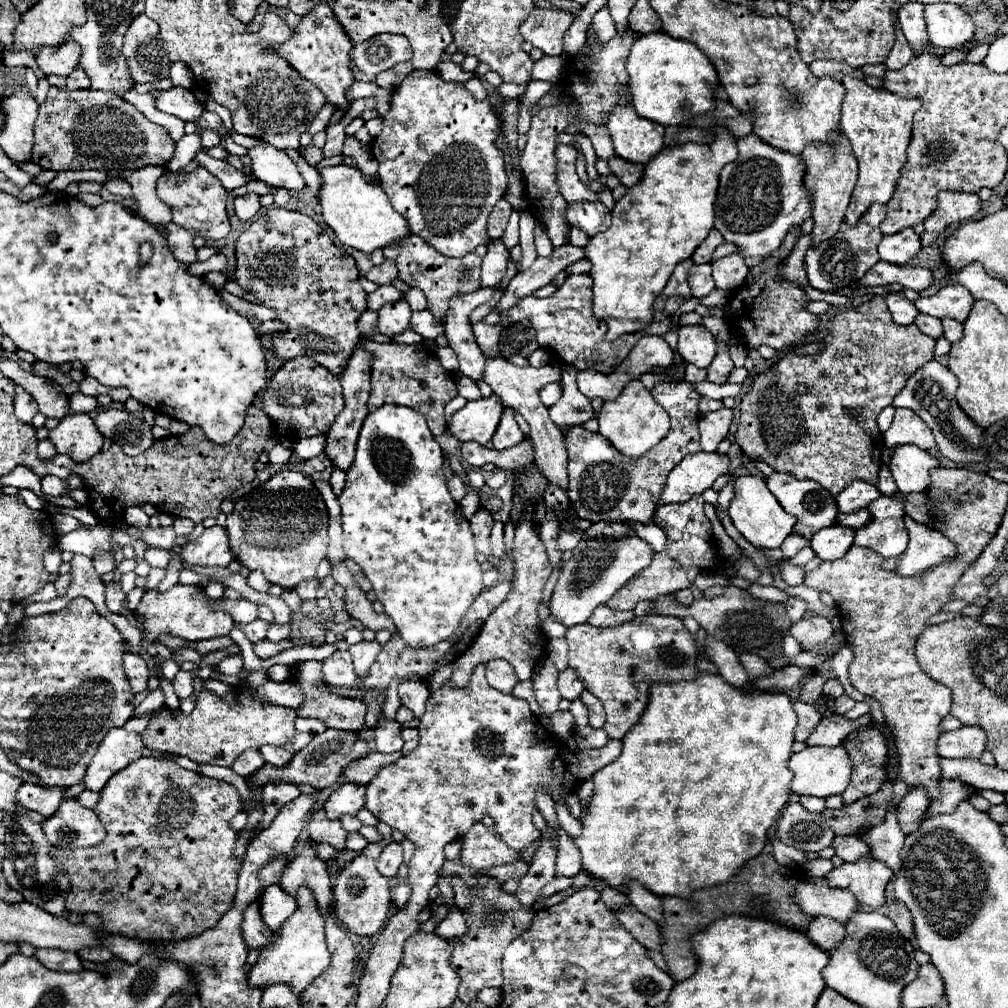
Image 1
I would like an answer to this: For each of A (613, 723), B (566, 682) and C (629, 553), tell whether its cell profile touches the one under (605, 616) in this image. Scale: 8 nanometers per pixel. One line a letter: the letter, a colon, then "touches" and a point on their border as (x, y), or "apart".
A: touches (609, 626)
B: apart
C: touches (594, 611)

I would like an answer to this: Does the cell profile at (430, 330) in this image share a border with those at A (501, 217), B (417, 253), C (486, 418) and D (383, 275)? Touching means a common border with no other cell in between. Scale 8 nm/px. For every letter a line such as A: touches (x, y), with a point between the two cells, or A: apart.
A: apart
B: touches (433, 316)
C: apart
D: apart

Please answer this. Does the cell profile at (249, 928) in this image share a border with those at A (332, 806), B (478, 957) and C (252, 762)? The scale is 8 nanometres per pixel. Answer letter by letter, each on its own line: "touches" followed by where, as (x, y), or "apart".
A: apart
B: apart
C: apart

